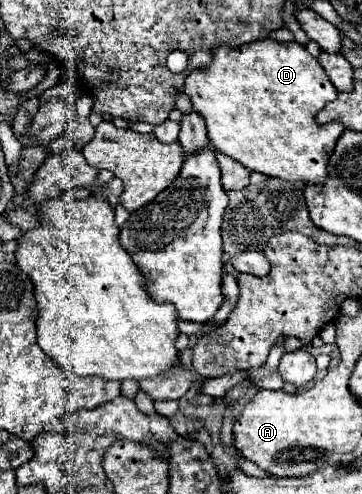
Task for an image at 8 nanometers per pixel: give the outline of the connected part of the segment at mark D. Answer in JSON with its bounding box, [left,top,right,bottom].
[185,38,345,182]

